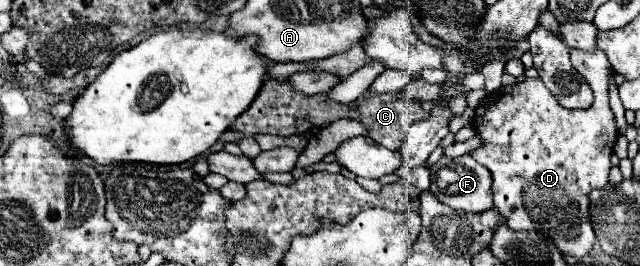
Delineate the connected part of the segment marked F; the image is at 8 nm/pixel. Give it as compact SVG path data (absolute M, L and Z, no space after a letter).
M469 155L457 157L447 161L447 157L441 157L431 167L431 193L451 209L461 209L467 213L483 213L493 207L493 195L491 195L491 177L489 169L479 165L477 161L471 161Z

